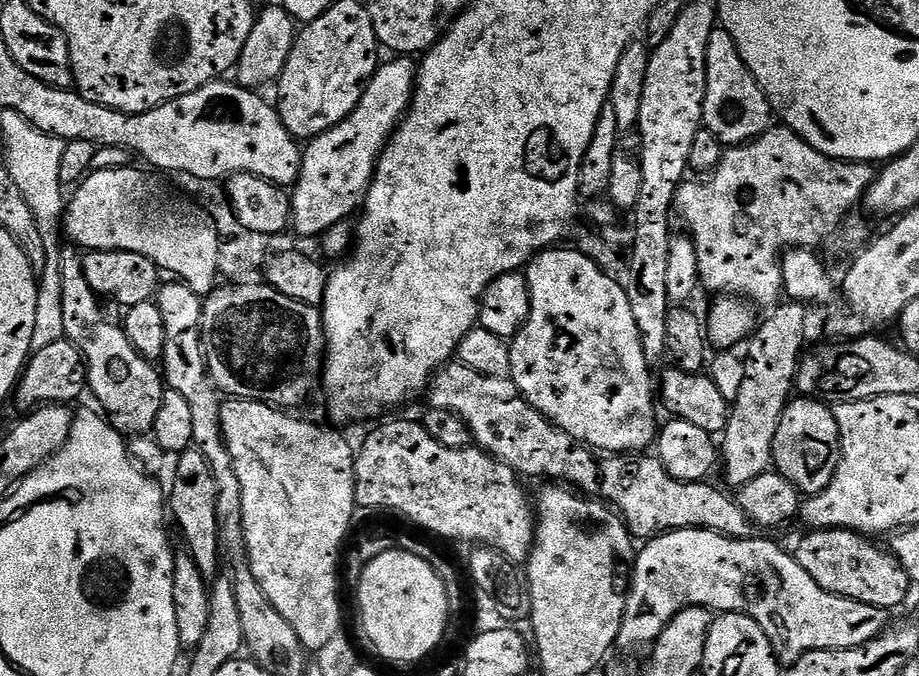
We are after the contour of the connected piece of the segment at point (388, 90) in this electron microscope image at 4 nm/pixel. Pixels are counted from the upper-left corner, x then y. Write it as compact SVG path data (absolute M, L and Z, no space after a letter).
M392 58L389 64L381 63L354 111L329 132L307 141L300 178L290 192L290 224L298 235L323 237L335 224L345 223L348 215L363 205L380 153L412 105L417 71L417 61L412 58Z

